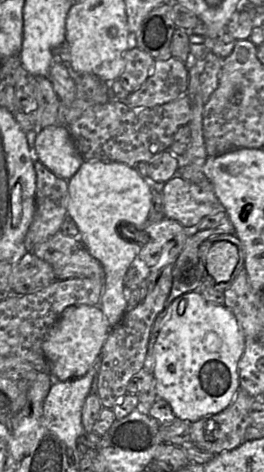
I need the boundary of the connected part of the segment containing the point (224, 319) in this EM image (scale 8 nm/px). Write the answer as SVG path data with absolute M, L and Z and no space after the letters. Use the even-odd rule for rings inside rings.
M197 291L180 295L171 303L154 345L153 375L157 397L169 403L176 419L185 422L192 423L221 412L240 388L238 362L245 344L245 336L235 315L224 304L211 303Z

